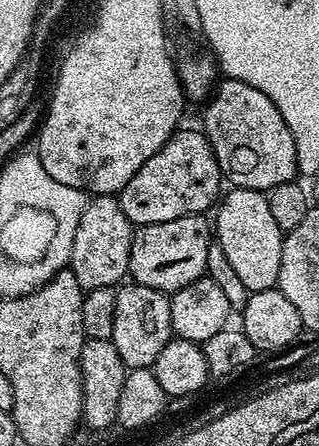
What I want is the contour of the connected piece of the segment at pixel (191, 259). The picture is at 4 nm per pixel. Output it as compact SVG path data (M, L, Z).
M200 214L180 216L176 220L164 220L164 224L140 226L134 231L132 248L130 249L129 277L139 286L147 286L153 290L173 292L192 284L206 274L208 248L212 241L212 226L206 223L207 219Z

